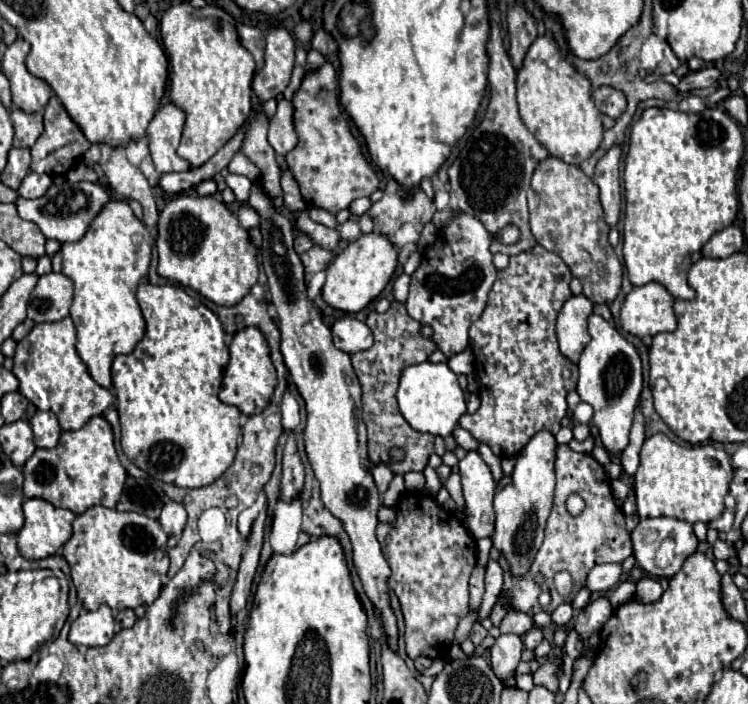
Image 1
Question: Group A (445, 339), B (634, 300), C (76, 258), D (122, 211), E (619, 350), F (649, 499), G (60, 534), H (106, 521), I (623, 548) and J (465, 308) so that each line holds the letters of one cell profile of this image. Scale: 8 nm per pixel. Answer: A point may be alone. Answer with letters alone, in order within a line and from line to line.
A J
B
C D
E
F
G
H
I

